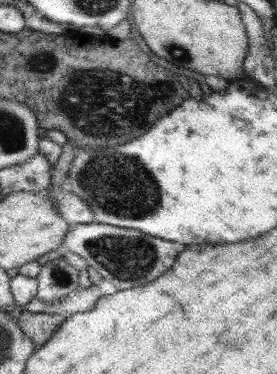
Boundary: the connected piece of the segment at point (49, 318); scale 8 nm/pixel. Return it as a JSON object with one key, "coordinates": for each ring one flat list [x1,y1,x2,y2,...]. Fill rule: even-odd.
{"coordinates":[[21,311,16,323,19,328,31,339,35,348,47,342,48,338,57,330,57,327,64,321,66,315,58,312,32,313]]}

